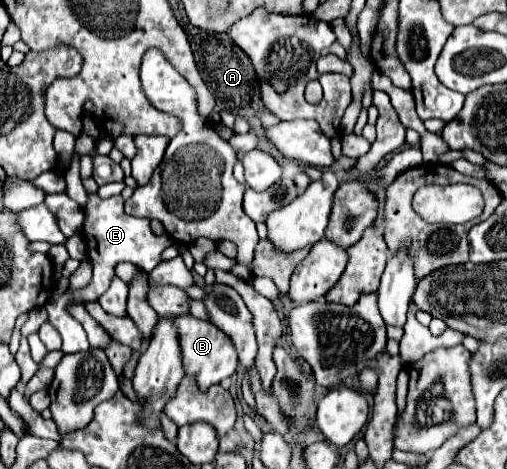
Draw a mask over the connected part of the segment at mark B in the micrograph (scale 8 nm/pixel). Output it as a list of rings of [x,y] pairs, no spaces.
[[[192,315],[176,317],[176,327],[178,327],[178,335],[180,335],[180,345],[182,345],[184,369],[186,369],[188,375],[196,377],[198,387],[202,391],[206,391],[210,385],[216,385],[222,379],[236,373],[236,369],[238,369],[238,353],[236,353],[236,347],[232,343],[232,339],[222,329],[218,329],[210,321],[196,319]]]

